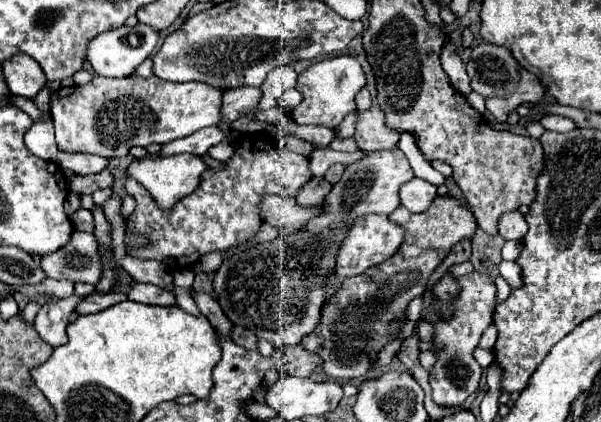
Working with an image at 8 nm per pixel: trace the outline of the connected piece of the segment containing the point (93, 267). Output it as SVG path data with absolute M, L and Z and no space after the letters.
M74 232L72 240L58 252L40 258L40 266L48 278L66 278L96 286L102 278L104 262L94 234Z

